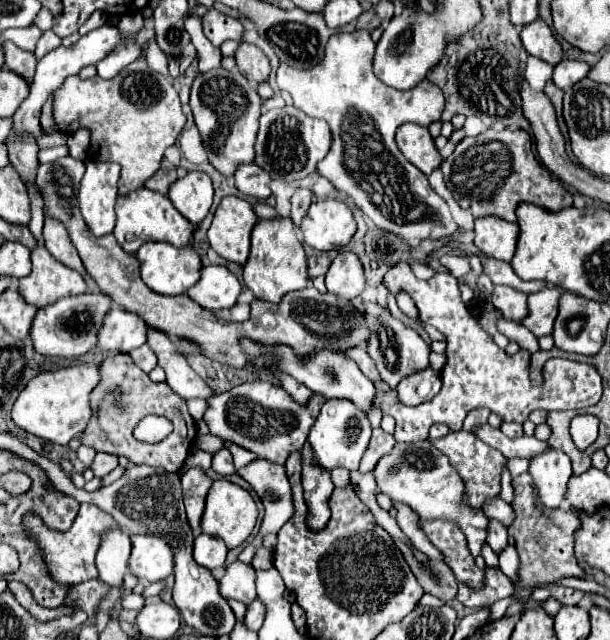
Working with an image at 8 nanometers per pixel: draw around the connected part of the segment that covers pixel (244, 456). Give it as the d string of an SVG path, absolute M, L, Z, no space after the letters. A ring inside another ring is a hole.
M224 441L224 445L226 445L226 447L230 449L230 453L234 455L234 467L236 467L236 471L238 471L238 469L242 469L244 465L248 465L252 459L256 459L256 457L254 457L254 453L250 453L250 451L246 451L246 449L242 449L242 447L234 445L234 443Z

